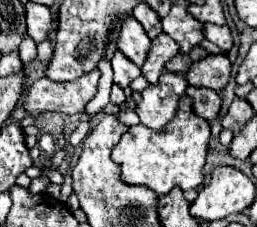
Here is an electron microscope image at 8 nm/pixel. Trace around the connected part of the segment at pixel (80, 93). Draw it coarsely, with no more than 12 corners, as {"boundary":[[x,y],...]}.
{"boundary":[[97,68],[73,82],[43,76],[25,110],[81,112],[95,98]]}

